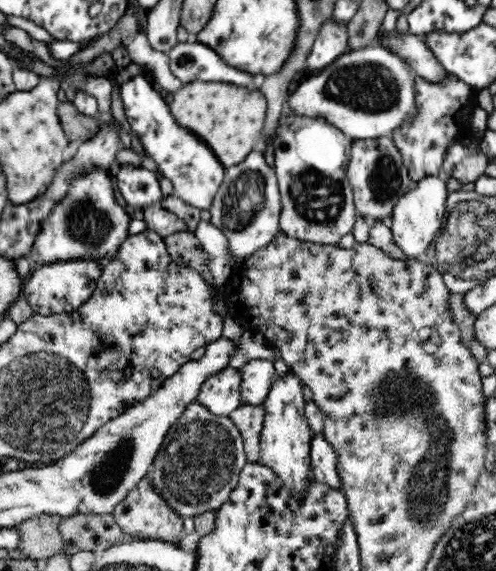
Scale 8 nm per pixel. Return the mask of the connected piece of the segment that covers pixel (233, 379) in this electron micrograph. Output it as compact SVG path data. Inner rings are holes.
M225 368L213 374L200 387L197 402L213 415L230 417L231 412L242 406L242 374L235 368Z

